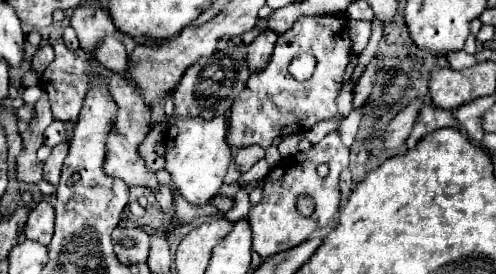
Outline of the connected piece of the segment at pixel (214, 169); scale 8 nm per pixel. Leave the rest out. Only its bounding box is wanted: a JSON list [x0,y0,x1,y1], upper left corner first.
[164,116,232,206]

